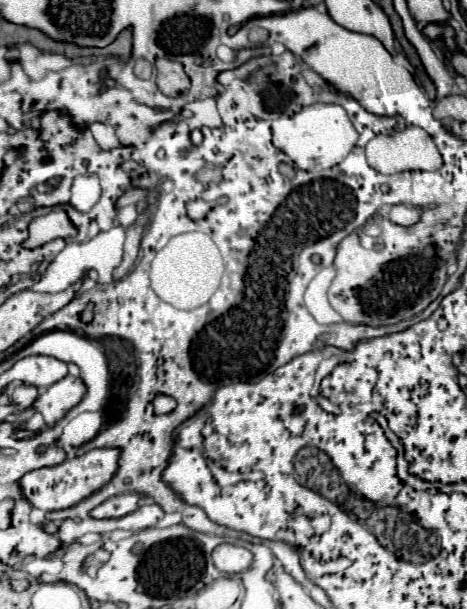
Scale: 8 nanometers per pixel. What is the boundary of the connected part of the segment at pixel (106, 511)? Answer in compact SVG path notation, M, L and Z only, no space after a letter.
M106 500L98 508L94 508L90 512L90 516L94 516L94 518L110 518L110 516L116 516L116 502L114 500Z

